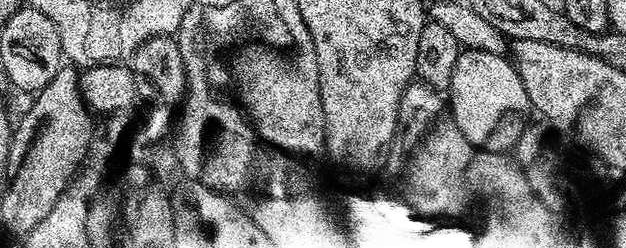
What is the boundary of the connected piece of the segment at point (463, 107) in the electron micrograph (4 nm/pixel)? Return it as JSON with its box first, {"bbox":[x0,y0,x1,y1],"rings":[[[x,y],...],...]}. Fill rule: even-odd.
{"bbox":[450,49,530,154],"rings":[[[461,49],[458,56],[458,64],[454,64],[454,76],[450,87],[450,113],[452,119],[458,124],[462,136],[470,140],[479,150],[489,150],[495,154],[511,151],[516,142],[530,125],[530,107],[526,88],[522,88],[522,80],[518,76],[515,66],[504,54],[494,52],[482,52],[481,50]]]}

